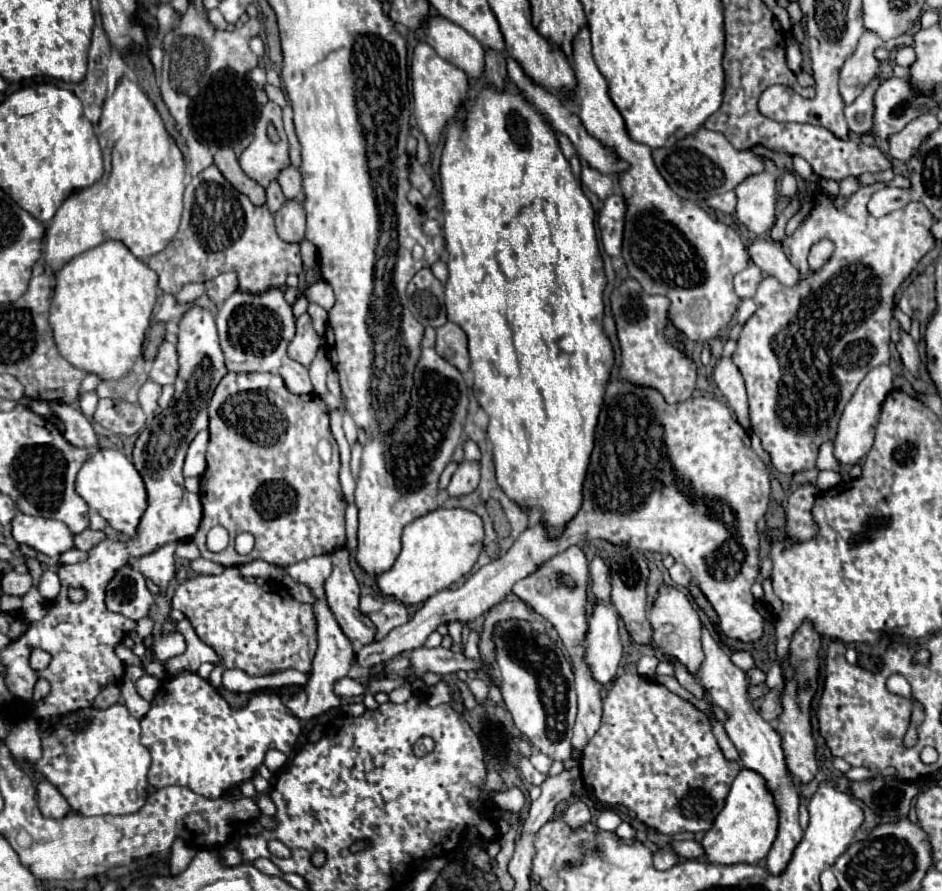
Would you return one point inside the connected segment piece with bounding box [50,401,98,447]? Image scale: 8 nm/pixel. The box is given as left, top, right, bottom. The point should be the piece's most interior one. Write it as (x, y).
(79, 432)

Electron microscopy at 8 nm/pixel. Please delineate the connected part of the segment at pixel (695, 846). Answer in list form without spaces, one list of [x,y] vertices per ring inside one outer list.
[[[674,841],[674,849],[686,859],[698,859],[704,855],[704,847],[698,841]]]

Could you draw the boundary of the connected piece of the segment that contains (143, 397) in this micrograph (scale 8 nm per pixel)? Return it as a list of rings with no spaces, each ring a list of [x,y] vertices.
[[[146,381],[146,383],[140,387],[138,399],[140,399],[140,405],[142,405],[142,409],[144,409],[146,415],[152,415],[152,413],[158,409],[160,391],[162,391],[162,387],[160,387],[160,385],[154,385],[152,381]]]

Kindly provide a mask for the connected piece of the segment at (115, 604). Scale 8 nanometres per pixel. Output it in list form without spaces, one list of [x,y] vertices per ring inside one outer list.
[[[132,565],[118,569],[106,587],[106,607],[132,621],[146,617],[152,603],[154,595],[146,587],[146,577]]]

